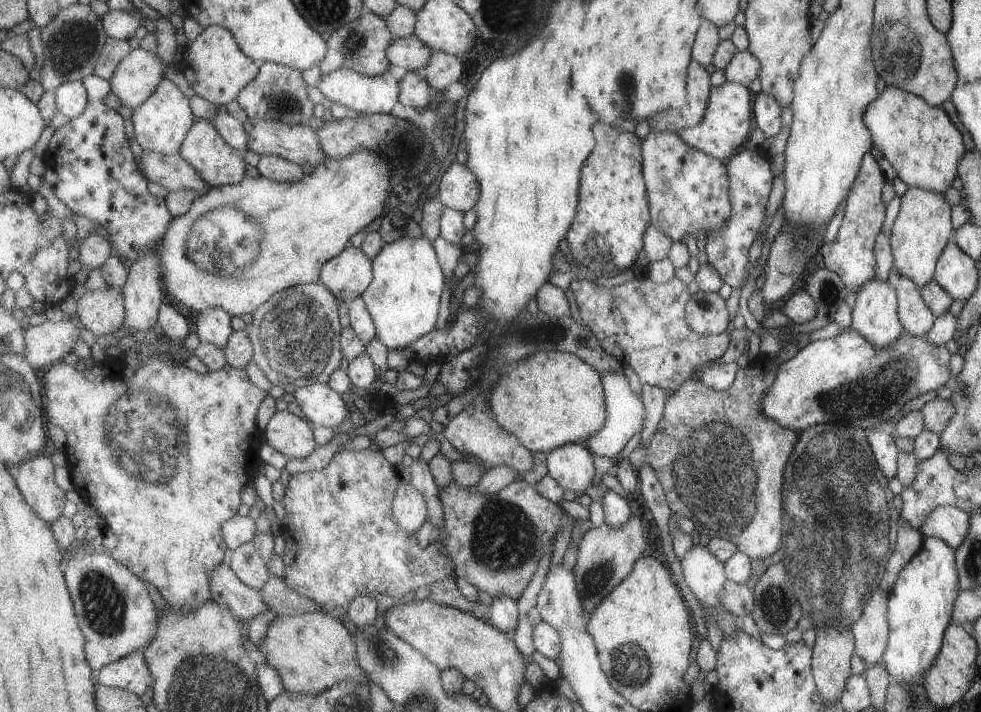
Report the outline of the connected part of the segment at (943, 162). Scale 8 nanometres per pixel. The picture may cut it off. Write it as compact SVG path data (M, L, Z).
M889 85L867 106L863 120L870 130L875 148L907 186L933 192L949 188L962 160L963 140L942 106L932 107L922 98Z

